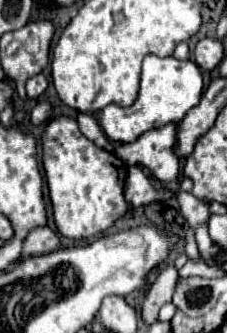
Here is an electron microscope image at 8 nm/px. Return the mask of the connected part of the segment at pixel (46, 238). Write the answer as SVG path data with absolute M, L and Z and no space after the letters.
M38 227L36 231L30 231L24 239L22 255L42 255L56 249L60 249L60 235L50 227Z

